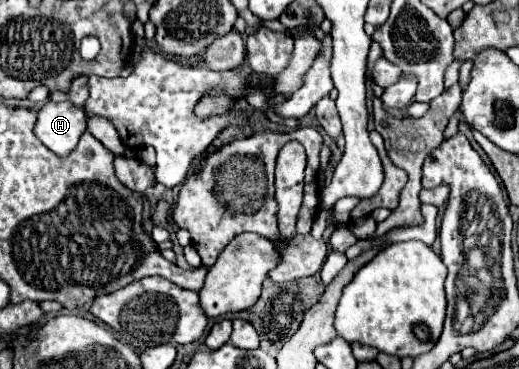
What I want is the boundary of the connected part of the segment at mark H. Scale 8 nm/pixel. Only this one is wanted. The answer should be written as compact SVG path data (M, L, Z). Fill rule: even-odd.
M47 101L37 113L35 135L39 141L57 155L69 155L75 149L79 137L87 129L87 119L83 109L75 107L71 101Z

